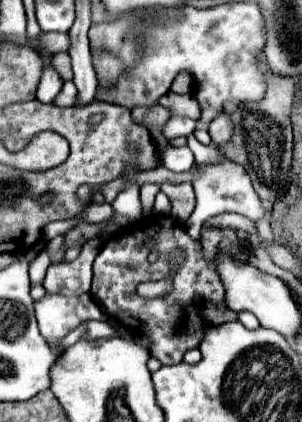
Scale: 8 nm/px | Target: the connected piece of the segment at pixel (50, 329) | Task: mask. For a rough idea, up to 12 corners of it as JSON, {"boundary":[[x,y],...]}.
{"boundary":[[92,293],[46,295],[34,307],[54,349],[82,321],[108,321]]}

